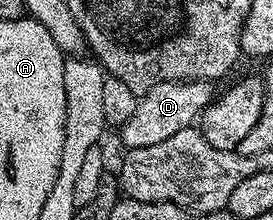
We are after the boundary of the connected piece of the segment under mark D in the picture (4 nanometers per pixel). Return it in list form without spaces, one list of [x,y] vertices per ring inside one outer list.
[[[192,79],[177,83],[158,83],[142,92],[133,115],[121,126],[124,148],[158,145],[160,141],[169,141],[173,133],[181,133],[181,129],[192,126],[213,101],[211,87],[210,82]]]

